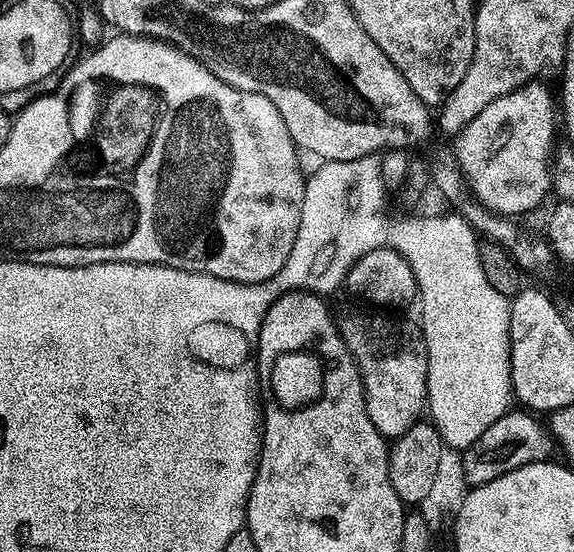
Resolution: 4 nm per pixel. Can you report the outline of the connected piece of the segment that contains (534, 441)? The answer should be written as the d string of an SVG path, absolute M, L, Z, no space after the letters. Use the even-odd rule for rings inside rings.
M510 409L506 411L475 445L464 448L463 468L466 481L473 487L483 485L487 481L495 481L495 477L503 477L503 473L511 473L511 469L519 469L528 463L543 463L550 458L555 449L555 439L552 434L540 423L536 414L525 409Z

